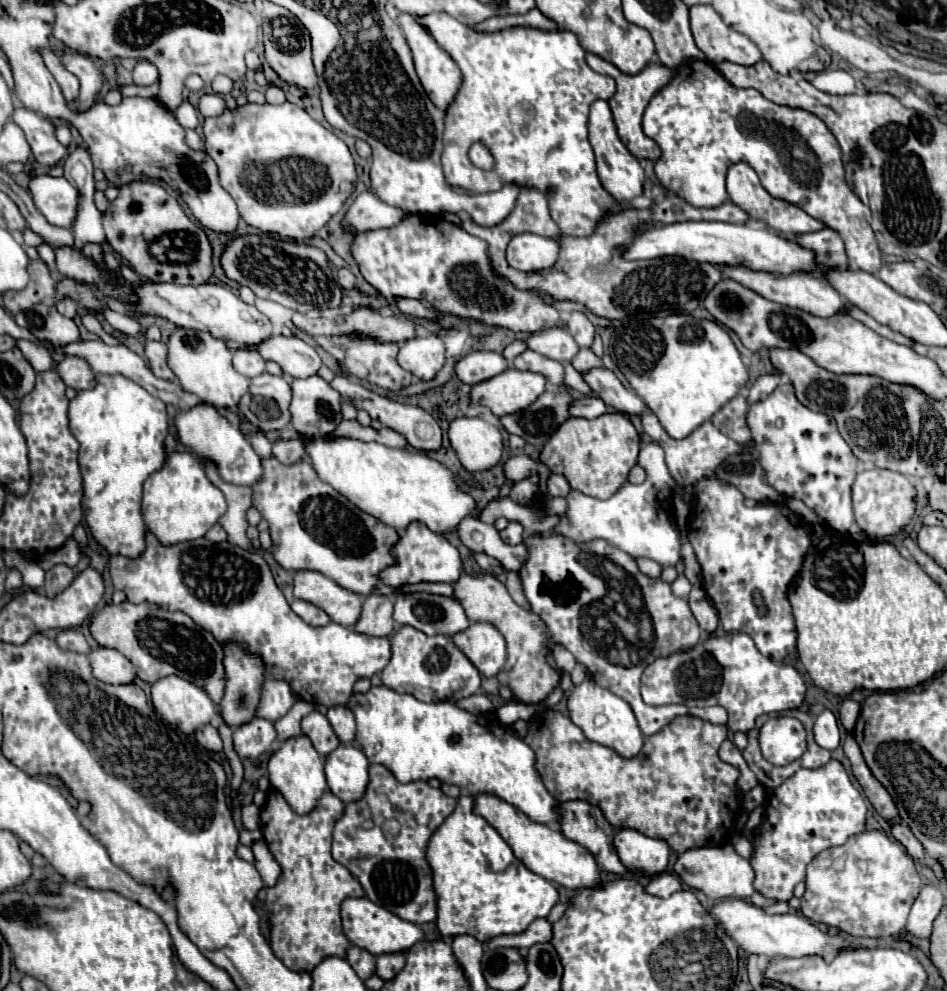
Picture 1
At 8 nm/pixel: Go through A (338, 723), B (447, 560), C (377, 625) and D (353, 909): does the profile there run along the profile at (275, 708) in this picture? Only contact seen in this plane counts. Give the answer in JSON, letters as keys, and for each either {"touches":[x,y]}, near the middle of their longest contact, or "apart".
{"A":"apart","B":"apart","C":"apart","D":"apart"}

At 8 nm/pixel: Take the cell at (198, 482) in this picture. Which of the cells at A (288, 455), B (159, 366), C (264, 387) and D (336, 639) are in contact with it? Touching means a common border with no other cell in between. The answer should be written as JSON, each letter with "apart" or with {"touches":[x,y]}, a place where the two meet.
{"A":"apart","B":"apart","C":"apart","D":{"touches":[173,543]}}

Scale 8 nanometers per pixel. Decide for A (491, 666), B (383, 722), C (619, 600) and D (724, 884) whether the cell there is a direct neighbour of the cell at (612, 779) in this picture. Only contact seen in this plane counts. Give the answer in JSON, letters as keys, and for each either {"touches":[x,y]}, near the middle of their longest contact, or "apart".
{"A":"apart","B":{"touches":[537,771]},"C":{"touches":[685,715]},"D":{"touches":[703,847]}}

